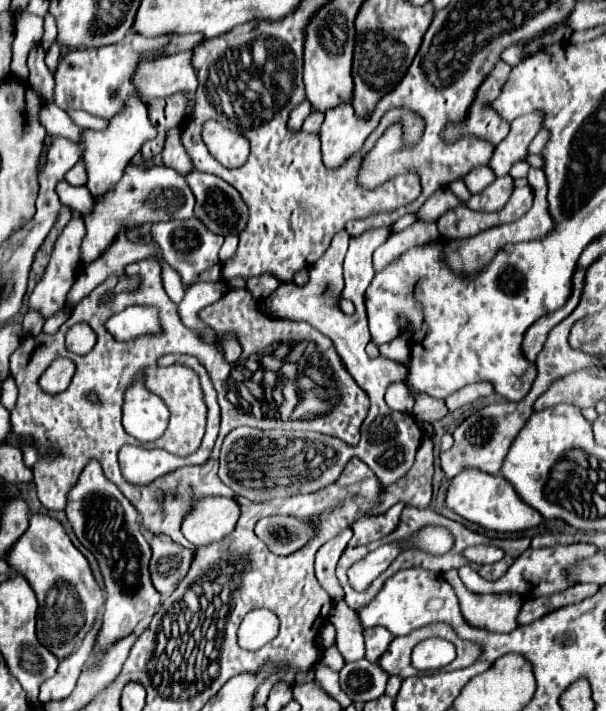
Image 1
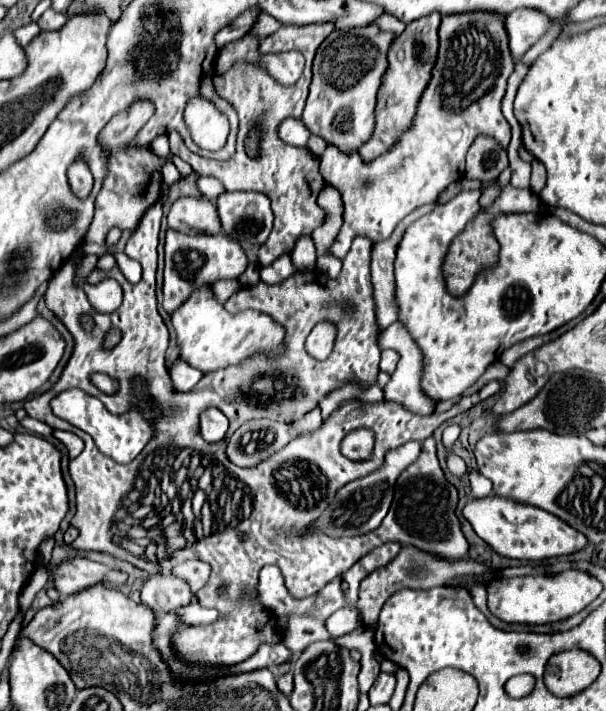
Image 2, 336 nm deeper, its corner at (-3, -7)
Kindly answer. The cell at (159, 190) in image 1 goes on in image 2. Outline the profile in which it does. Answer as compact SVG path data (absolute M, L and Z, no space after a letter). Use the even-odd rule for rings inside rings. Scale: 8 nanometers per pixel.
M178 198L168 214L168 226L182 234L218 234L218 208L208 198Z

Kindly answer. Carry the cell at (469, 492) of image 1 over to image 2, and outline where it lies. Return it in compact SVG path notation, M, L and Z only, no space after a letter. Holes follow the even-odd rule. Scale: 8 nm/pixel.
M486 496L482 500L468 500L464 508L466 520L472 524L474 532L490 544L500 556L514 558L514 560L544 560L544 558L558 558L566 554L580 552L588 546L588 540L582 532L568 526L558 516L544 512L536 506L526 506L512 502L500 496Z

